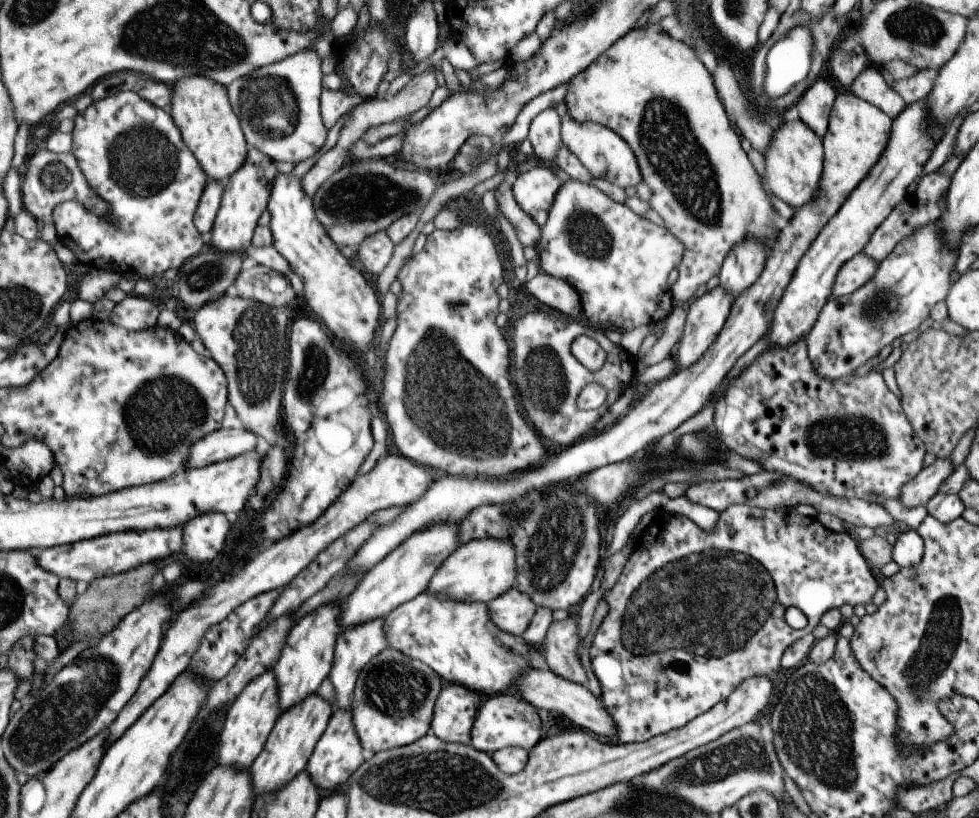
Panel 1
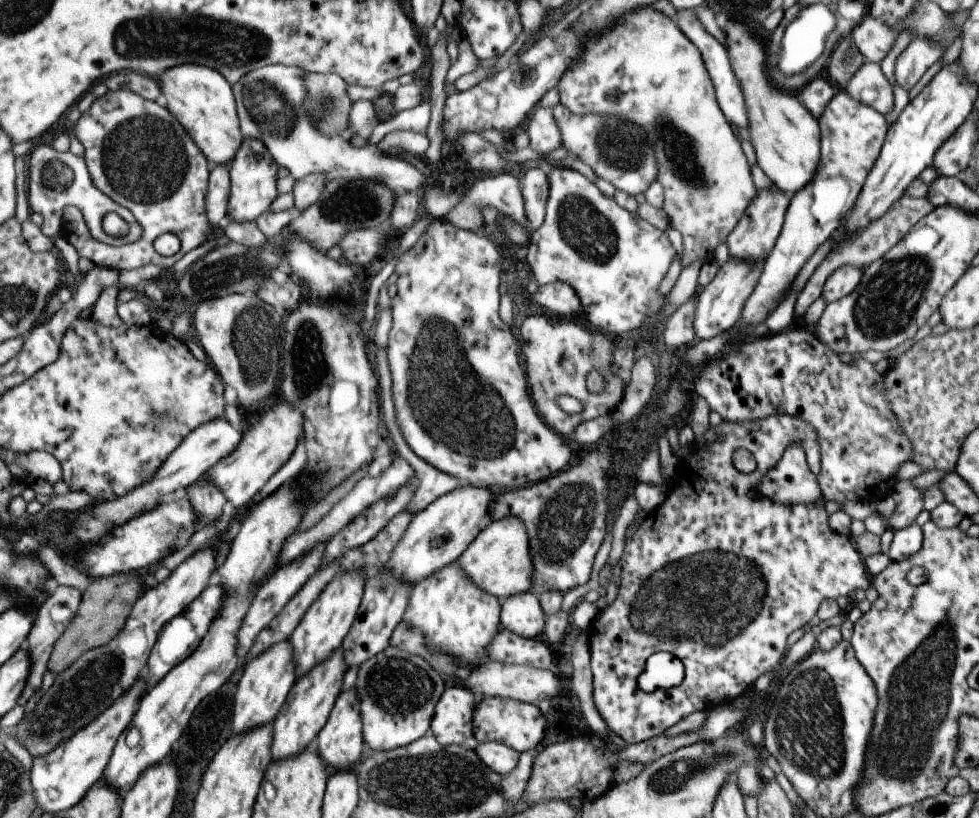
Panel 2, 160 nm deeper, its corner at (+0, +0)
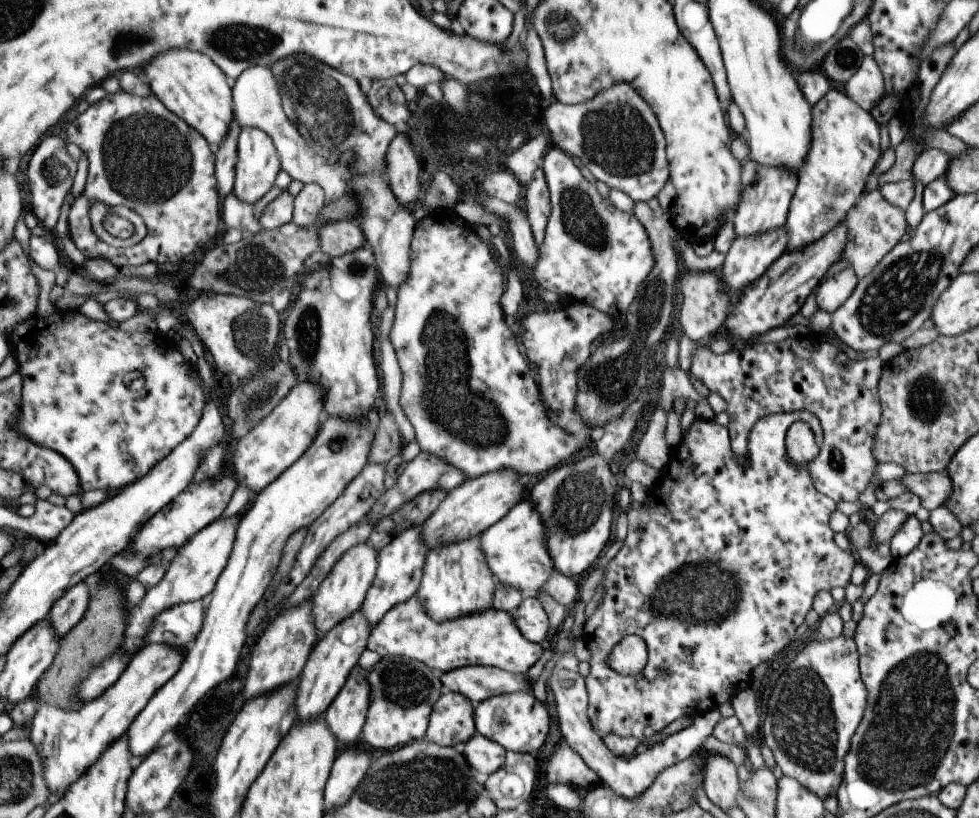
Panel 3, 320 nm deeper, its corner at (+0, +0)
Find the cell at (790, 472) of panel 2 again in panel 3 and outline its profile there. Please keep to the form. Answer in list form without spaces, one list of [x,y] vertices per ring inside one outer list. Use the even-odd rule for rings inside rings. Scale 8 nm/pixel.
[[[794,422],[785,431],[785,450],[787,456],[797,466],[808,463],[818,453],[813,433],[804,422]]]

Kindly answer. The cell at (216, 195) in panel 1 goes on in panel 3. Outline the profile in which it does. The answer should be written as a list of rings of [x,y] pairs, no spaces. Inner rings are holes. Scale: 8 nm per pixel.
[[[235,112],[235,120],[231,124],[228,136],[224,138],[224,141],[215,151],[217,153],[218,189],[221,190],[223,200],[234,190],[234,184],[236,183],[236,166],[239,156],[238,144],[242,129]]]

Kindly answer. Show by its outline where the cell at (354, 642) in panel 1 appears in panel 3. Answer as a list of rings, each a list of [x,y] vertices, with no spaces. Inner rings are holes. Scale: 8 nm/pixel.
[[[416,524],[401,529],[386,545],[379,550],[379,564],[376,566],[375,580],[368,589],[362,606],[365,620],[370,628],[383,618],[383,614],[394,607],[398,602],[405,602],[418,589],[422,575],[424,558],[428,552],[428,546],[424,543],[420,532],[422,524]]]

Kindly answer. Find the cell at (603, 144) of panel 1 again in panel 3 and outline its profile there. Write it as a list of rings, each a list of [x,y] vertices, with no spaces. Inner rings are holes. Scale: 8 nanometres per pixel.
[[[615,84],[609,90],[595,94],[591,100],[579,104],[561,104],[548,102],[544,108],[543,127],[549,131],[550,144],[579,158],[594,176],[595,180],[604,182],[610,189],[615,188],[624,192],[635,203],[651,200],[669,180],[668,162],[664,149],[664,136],[659,128],[657,119],[649,106],[641,100],[636,90],[627,84]]]

